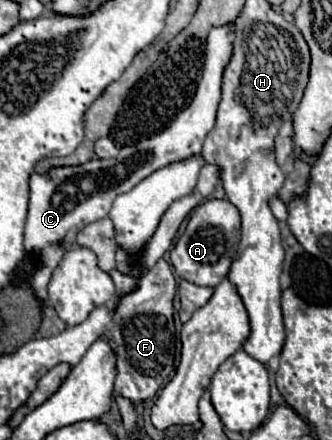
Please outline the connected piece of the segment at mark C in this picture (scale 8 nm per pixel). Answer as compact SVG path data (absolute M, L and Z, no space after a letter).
M227 22L223 26L211 28L207 38L203 76L197 86L195 98L183 112L179 112L179 116L167 130L163 130L153 138L141 140L135 146L121 148L117 158L109 158L109 160L93 158L87 164L49 168L45 174L39 174L39 172L31 174L29 178L31 198L29 198L29 216L27 216L29 228L25 226L25 250L41 258L41 268L33 274L33 280L31 280L31 288L35 290L37 298L47 300L47 284L51 280L51 274L57 268L63 254L67 252L67 248L75 242L77 232L89 222L107 218L115 196L129 192L143 178L147 178L149 174L153 174L155 170L171 162L201 154L203 140L209 134L209 130L215 126L215 112L221 100L223 70L227 68L233 56L233 42L235 42L233 26L235 22Z

